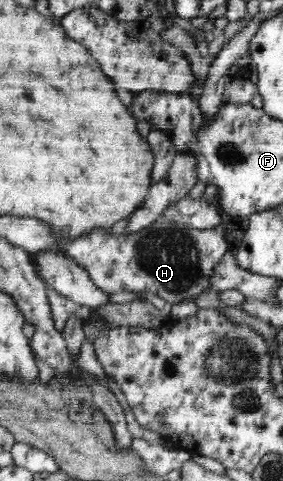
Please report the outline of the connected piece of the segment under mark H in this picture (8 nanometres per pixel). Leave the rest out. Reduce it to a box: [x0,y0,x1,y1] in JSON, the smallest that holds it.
[67,219,227,308]

